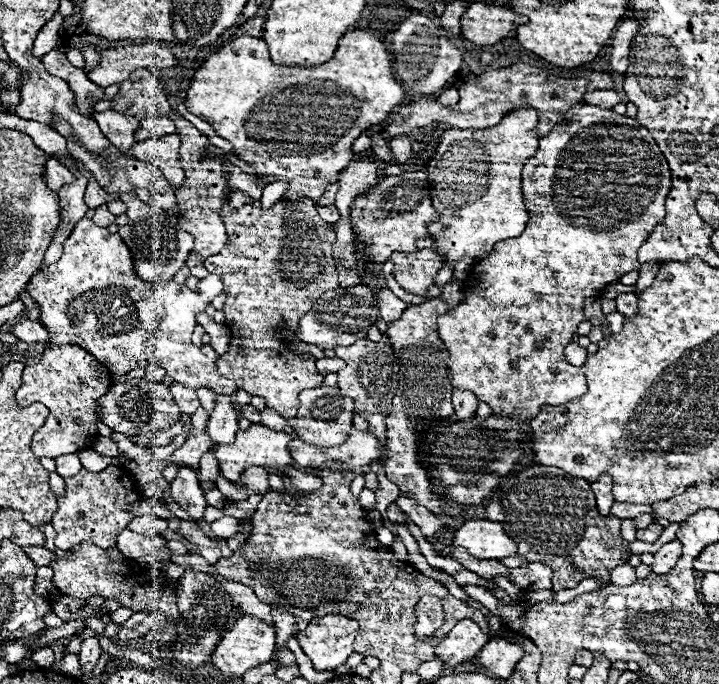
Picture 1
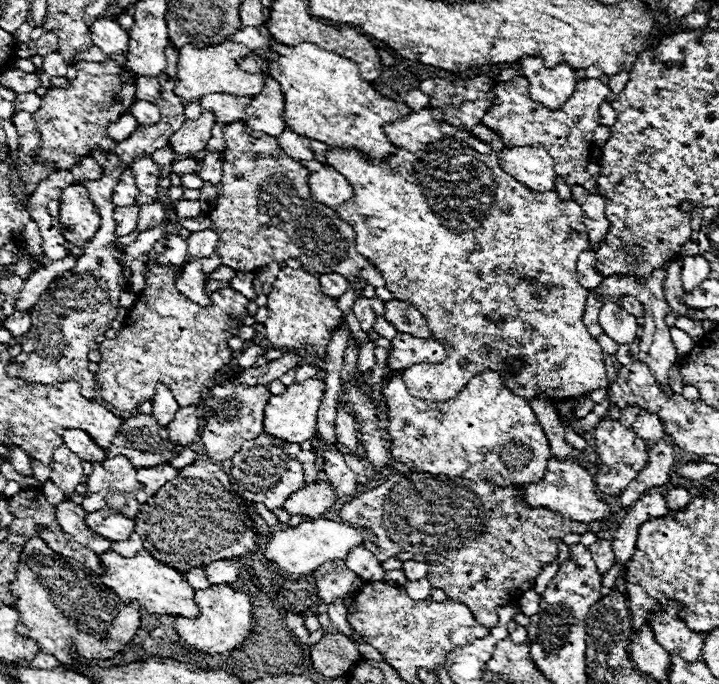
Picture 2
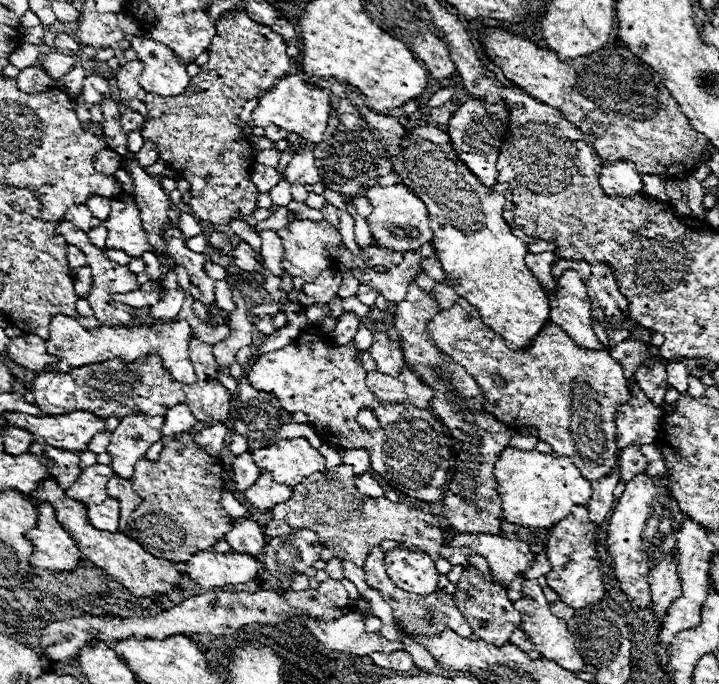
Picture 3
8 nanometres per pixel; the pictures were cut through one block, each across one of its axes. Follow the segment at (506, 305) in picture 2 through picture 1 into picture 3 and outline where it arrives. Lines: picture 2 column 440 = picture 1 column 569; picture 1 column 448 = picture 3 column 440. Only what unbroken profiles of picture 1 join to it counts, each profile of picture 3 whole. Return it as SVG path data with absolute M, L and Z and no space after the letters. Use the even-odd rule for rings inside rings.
M458 298L452 308L440 310L432 316L432 322L426 324L428 338L436 344L436 348L452 358L452 362L460 364L476 384L482 388L486 398L484 410L492 414L496 420L516 428L516 426L536 426L538 438L552 446L554 456L568 456L582 472L586 480L600 480L612 472L616 466L616 424L614 414L616 406L628 400L628 382L624 378L622 366L610 356L610 350L586 350L580 348L560 326L554 322L546 322L546 326L536 334L532 344L522 350L510 350L494 330L490 330L476 308L472 308L464 298Z

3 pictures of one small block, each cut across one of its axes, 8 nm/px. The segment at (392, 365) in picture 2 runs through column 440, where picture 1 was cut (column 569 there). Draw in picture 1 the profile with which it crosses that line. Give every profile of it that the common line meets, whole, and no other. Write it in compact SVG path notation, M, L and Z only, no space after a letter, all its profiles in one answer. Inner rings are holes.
M570 342L570 344L566 346L566 350L564 350L564 356L566 356L566 360L568 360L570 364L574 364L574 366L582 366L582 364L586 362L588 350L582 348L582 346L578 346L576 342Z

